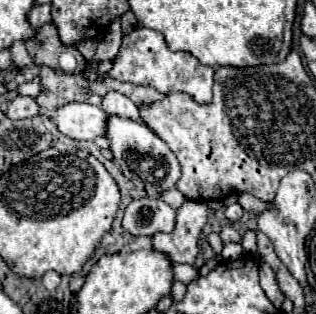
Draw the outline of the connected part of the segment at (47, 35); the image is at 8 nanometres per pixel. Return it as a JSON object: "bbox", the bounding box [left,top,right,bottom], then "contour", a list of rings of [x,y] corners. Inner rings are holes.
{"bbox":[25,23,87,73],"contour":[[[51,23],[37,29],[35,35],[25,41],[25,47],[27,47],[29,55],[33,57],[33,61],[37,65],[45,65],[45,67],[51,67],[55,71],[59,71],[59,55],[63,51],[71,51],[77,57],[77,73],[81,73],[85,69],[85,65],[87,65],[85,59],[81,57],[81,53],[77,51],[77,47],[65,47],[59,41],[57,29]]]}

